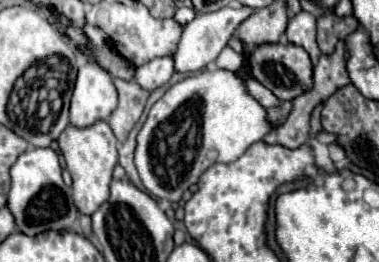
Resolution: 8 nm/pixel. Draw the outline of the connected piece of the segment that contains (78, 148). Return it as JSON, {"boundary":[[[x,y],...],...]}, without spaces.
{"boundary":[[[96,121],[86,129],[74,129],[72,125],[66,127],[62,137],[58,139],[60,153],[66,161],[66,169],[72,175],[72,191],[76,209],[82,215],[92,215],[106,199],[112,181],[112,171],[118,163],[118,141],[106,121]]]}

